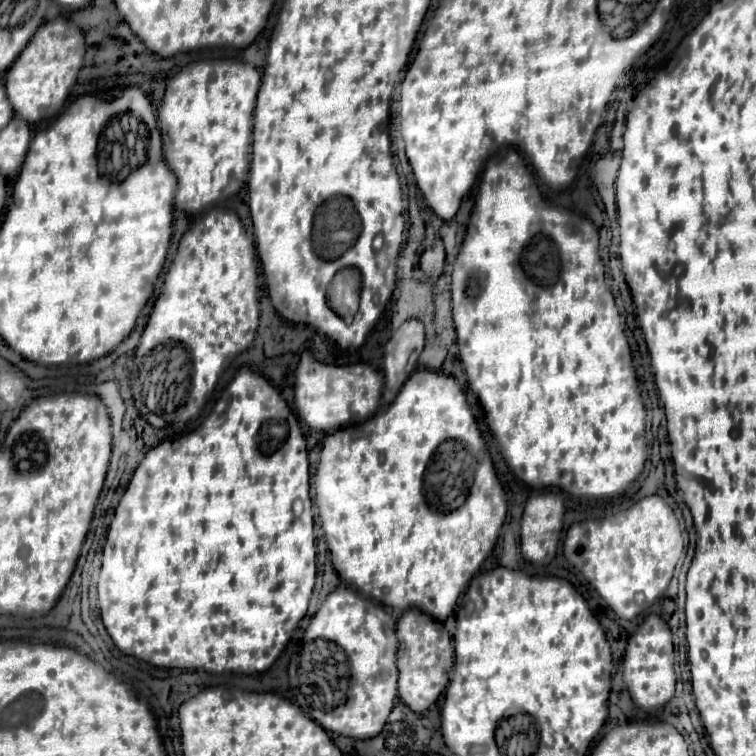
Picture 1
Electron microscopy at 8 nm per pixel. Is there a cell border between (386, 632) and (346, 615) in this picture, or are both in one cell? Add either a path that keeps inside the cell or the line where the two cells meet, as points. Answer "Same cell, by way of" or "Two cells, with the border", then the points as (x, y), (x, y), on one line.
Same cell, by way of (387, 622), (372, 608), (360, 605), (349, 608)

